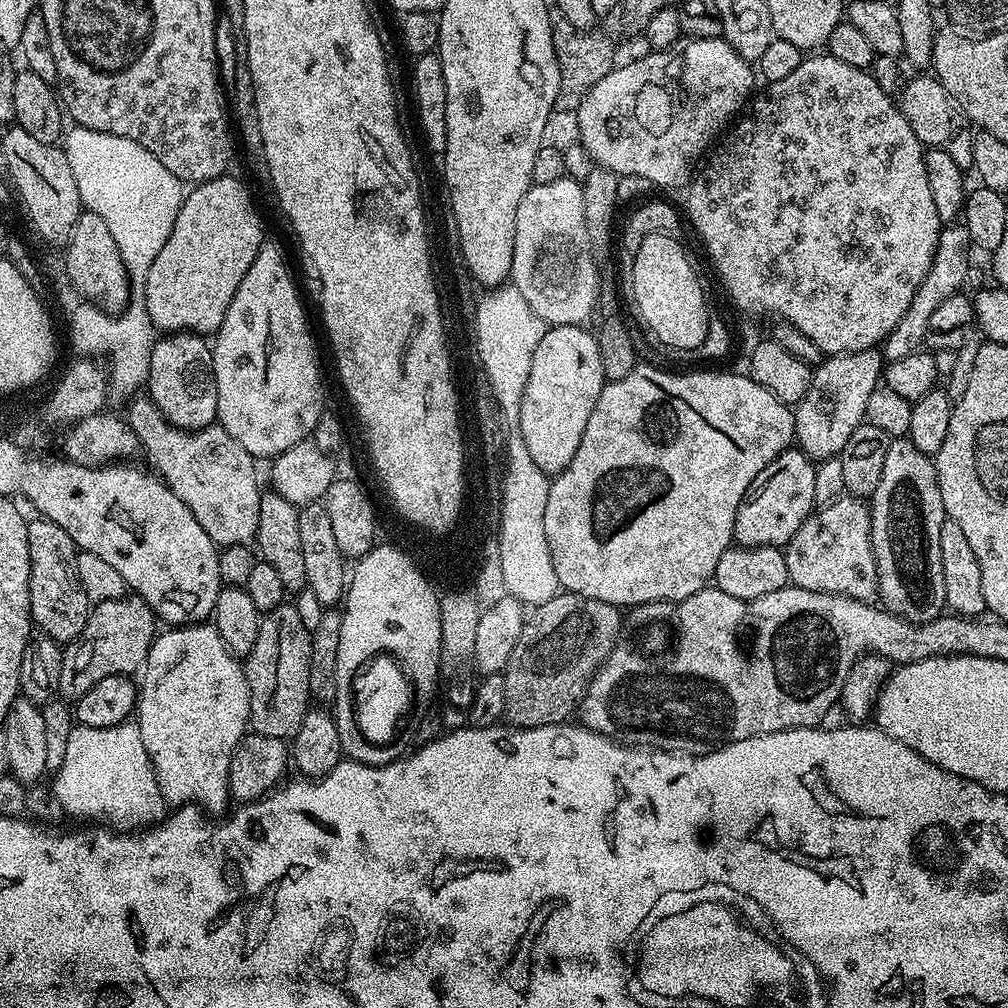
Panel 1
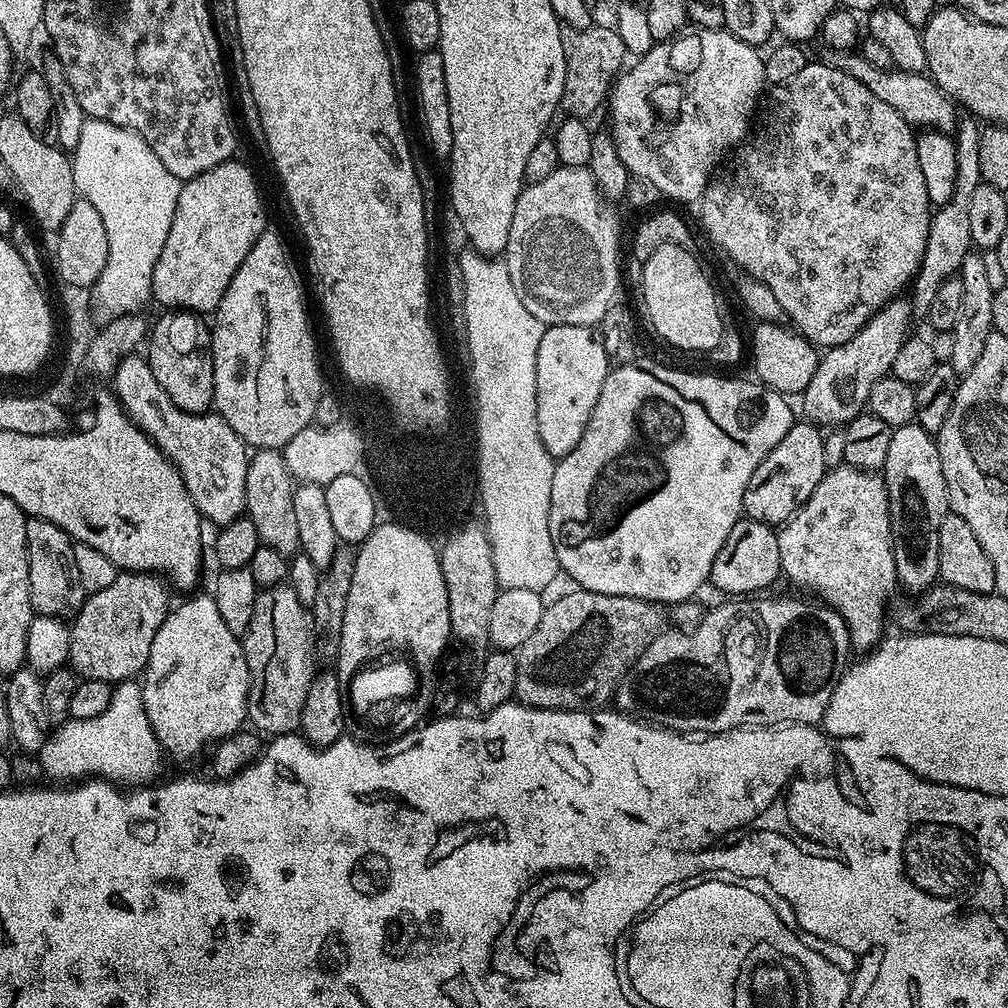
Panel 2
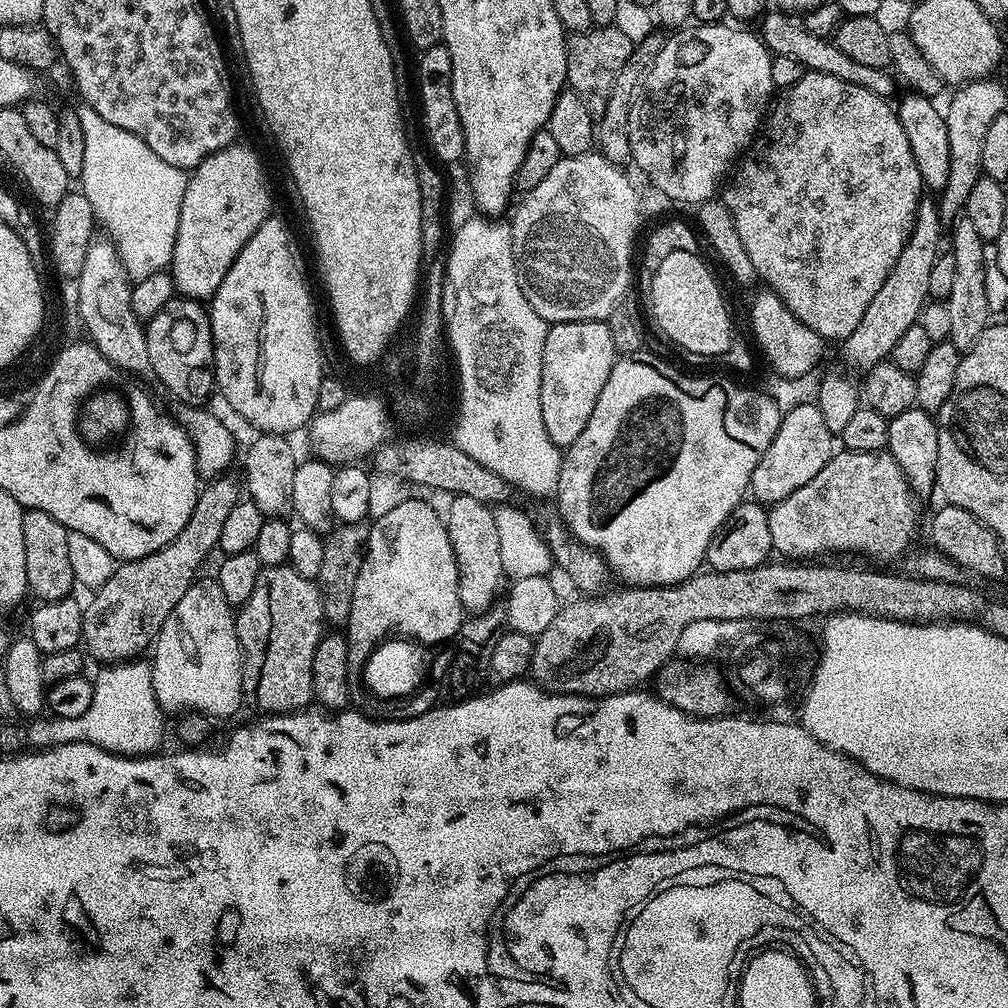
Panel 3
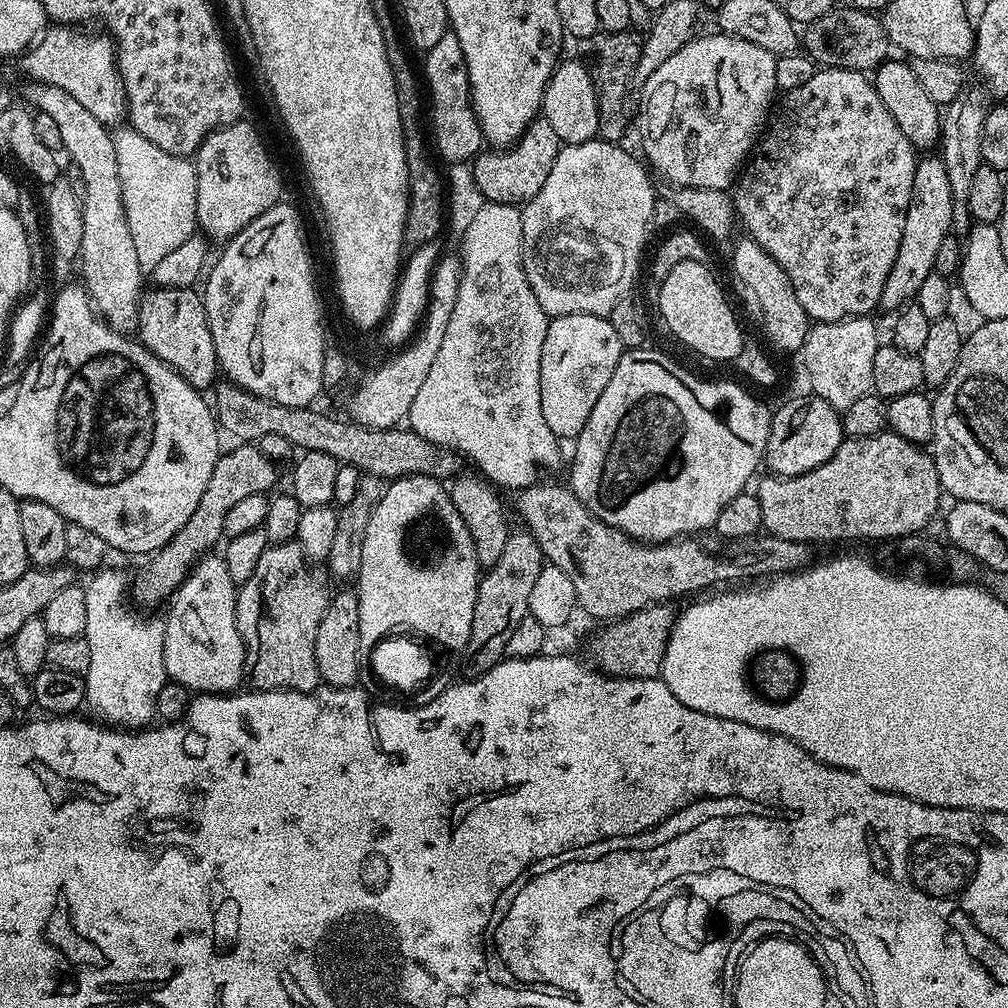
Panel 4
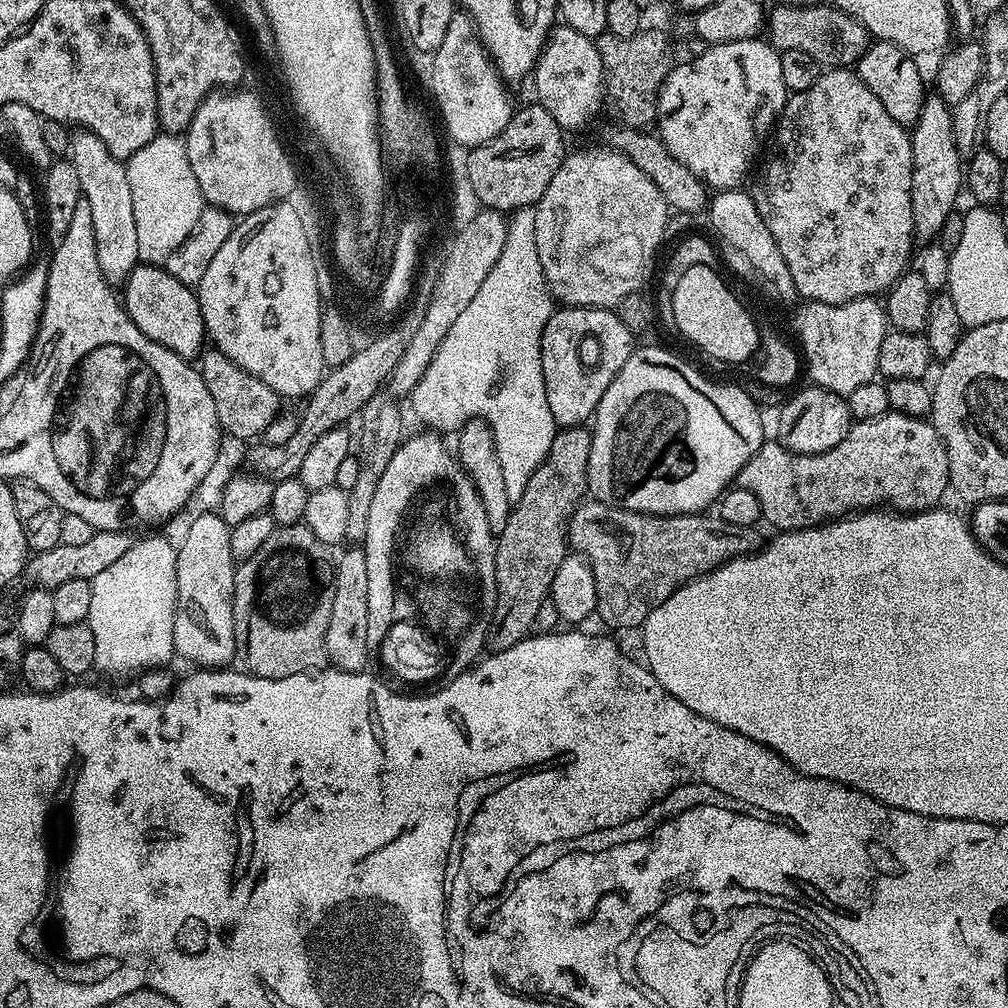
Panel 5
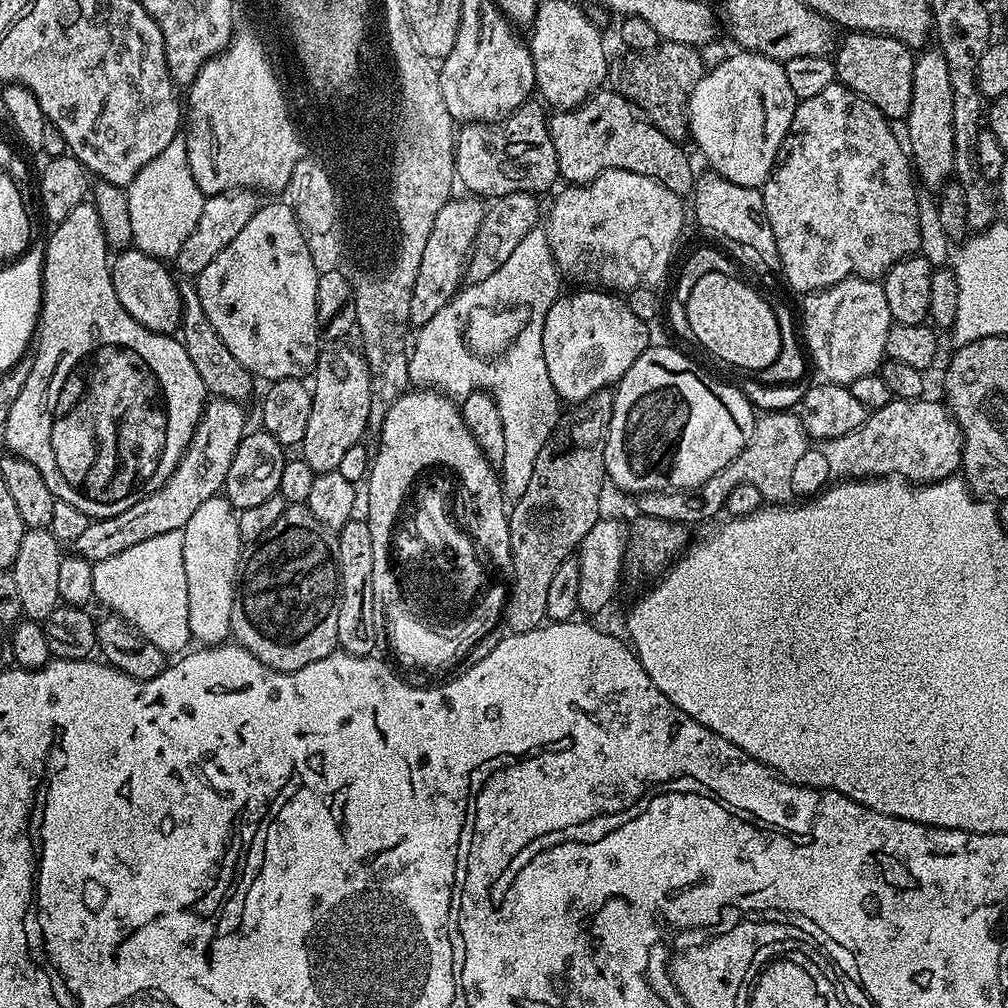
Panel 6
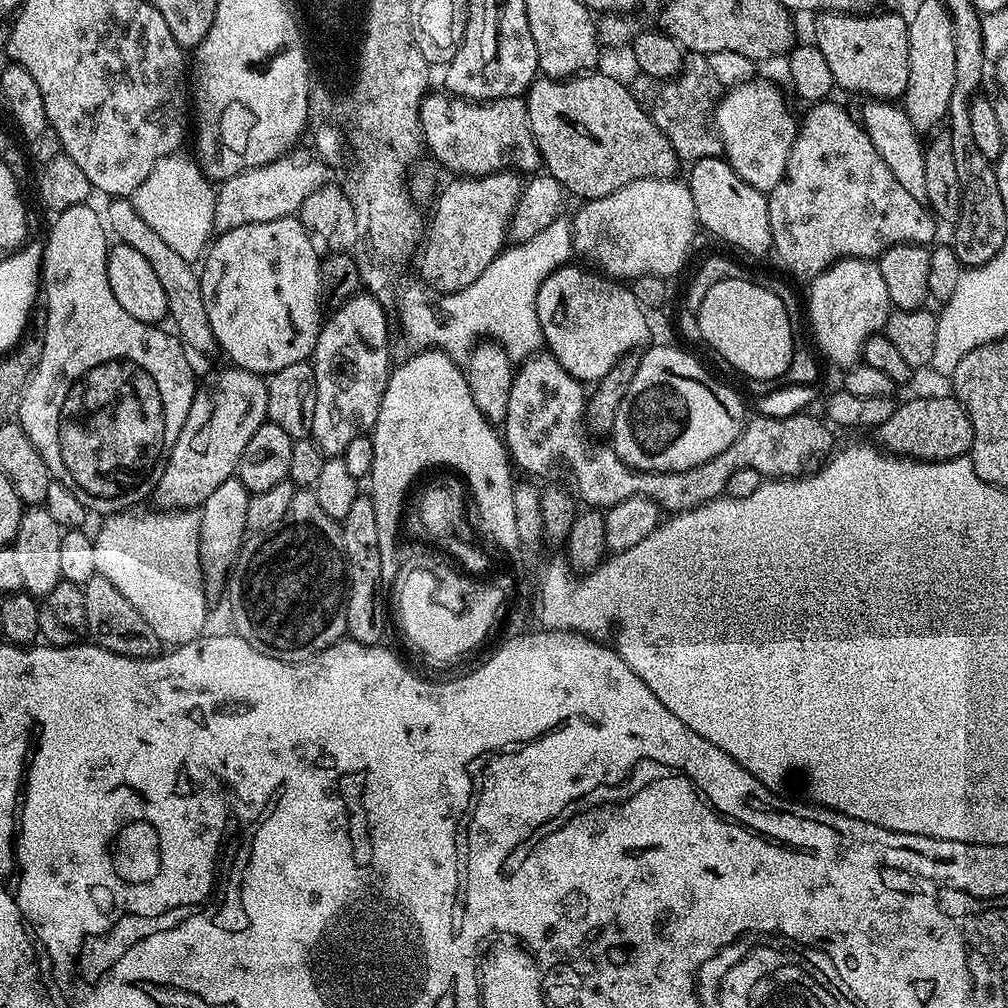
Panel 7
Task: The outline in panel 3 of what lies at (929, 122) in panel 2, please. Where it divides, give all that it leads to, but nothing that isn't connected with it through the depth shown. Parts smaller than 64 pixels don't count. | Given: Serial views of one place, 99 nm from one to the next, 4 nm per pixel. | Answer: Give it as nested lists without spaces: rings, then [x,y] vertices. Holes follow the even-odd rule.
[[[768,10],[763,13],[759,24],[758,35],[773,56],[795,58],[798,62],[802,62],[802,66],[807,71],[830,74],[834,78],[854,82],[854,86],[862,86],[866,90],[885,98],[891,97],[891,92],[896,88],[897,81],[891,71],[881,70],[874,66],[862,66],[860,62],[854,62],[852,58],[842,54],[842,50],[838,50],[831,39],[818,34],[810,34],[810,30],[806,30],[804,23],[795,15],[783,10]]]

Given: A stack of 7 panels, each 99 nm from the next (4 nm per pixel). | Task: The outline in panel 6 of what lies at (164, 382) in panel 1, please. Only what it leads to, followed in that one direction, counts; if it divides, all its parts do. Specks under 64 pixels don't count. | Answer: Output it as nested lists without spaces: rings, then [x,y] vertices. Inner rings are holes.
[[[135,246],[117,251],[111,265],[114,294],[118,294],[118,302],[122,302],[126,314],[130,314],[130,318],[134,318],[151,332],[163,336],[179,333],[182,318],[180,285],[169,265],[155,256],[139,252]]]

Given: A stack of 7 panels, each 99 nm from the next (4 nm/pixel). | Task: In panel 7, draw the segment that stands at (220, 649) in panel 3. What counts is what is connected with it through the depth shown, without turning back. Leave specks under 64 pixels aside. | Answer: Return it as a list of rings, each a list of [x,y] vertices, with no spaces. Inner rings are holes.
[[[238,478],[222,482],[210,498],[199,509],[200,517],[200,569],[204,572],[204,583],[209,593],[225,587],[235,565],[241,544],[246,539],[246,506],[250,493]]]

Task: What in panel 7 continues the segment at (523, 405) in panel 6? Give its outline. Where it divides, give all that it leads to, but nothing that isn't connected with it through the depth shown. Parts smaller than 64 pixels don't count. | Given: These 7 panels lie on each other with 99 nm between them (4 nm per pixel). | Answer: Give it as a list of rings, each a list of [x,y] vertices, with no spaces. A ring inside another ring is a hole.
[[[561,218],[550,222],[546,230],[532,233],[527,240],[505,247],[482,275],[461,292],[428,301],[420,296],[421,285],[412,284],[400,296],[400,324],[404,327],[404,336],[413,344],[413,349],[439,350],[453,358],[467,357],[476,347],[478,338],[487,337],[507,350],[513,362],[523,362],[537,355],[544,344],[536,305],[538,290],[555,268],[564,267],[573,256],[572,226]]]

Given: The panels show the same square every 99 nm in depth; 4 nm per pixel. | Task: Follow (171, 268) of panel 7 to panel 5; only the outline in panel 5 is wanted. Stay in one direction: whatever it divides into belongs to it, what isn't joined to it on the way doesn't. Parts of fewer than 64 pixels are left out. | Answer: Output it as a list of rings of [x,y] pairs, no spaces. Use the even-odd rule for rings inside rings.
[[[209,347],[198,357],[198,371],[202,382],[206,382],[206,390],[210,390],[210,398],[214,398],[214,410],[218,414],[218,422],[225,433],[237,436],[240,440],[252,440],[263,437],[264,431],[281,414],[282,397],[262,378],[254,378],[242,366],[238,366],[222,350]]]

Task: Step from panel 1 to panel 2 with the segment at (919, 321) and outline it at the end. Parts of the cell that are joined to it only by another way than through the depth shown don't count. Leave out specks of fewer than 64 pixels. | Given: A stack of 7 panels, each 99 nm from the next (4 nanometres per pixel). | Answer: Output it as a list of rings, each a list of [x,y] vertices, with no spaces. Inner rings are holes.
[[[961,119],[957,123],[954,139],[956,142],[956,169],[954,170],[954,194],[950,202],[939,205],[932,213],[930,230],[926,238],[926,250],[922,254],[920,268],[916,279],[910,285],[912,311],[916,314],[927,314],[934,294],[942,287],[942,282],[953,279],[959,273],[966,256],[973,251],[970,238],[970,198],[974,190],[982,183],[982,165],[978,163],[978,138],[981,125],[975,119]]]

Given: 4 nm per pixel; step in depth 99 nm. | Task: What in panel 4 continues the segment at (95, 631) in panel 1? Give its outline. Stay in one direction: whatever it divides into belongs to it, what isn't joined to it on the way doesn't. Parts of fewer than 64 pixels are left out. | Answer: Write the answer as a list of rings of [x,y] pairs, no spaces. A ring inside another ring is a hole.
[[[240,442],[225,451],[218,458],[214,466],[214,474],[210,474],[210,482],[206,482],[206,490],[190,514],[190,522],[174,534],[174,538],[166,546],[162,546],[151,557],[152,560],[137,576],[136,581],[131,581],[130,596],[140,604],[160,604],[175,593],[177,586],[188,577],[189,572],[199,562],[201,556],[211,553],[216,543],[221,543],[226,526],[226,514],[235,504],[242,502],[242,498],[268,494],[273,491],[276,484],[277,465],[273,459],[252,442]]]

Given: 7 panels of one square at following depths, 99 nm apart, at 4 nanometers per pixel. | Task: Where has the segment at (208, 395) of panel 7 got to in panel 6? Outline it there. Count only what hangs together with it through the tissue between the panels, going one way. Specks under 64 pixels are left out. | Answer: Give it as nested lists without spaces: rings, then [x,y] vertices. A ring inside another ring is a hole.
[[[209,399],[184,456],[167,482],[154,490],[154,494],[142,498],[142,502],[134,502],[130,510],[122,510],[122,514],[89,522],[82,538],[74,541],[78,555],[83,560],[93,562],[114,558],[122,554],[122,550],[130,550],[130,546],[146,542],[146,538],[158,538],[158,534],[170,534],[184,529],[186,522],[190,522],[190,517],[194,515],[194,510],[198,510],[206,498],[217,495],[223,489],[226,474],[230,471],[230,462],[234,462],[234,454],[246,434],[244,407],[239,400]]]

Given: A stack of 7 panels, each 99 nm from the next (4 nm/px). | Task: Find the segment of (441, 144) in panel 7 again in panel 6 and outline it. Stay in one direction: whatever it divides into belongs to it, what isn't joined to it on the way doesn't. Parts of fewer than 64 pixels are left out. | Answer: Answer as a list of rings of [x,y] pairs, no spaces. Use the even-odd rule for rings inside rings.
[[[530,98],[518,110],[514,110],[505,120],[496,124],[464,124],[455,133],[454,153],[456,155],[456,180],[469,188],[471,195],[476,198],[495,198],[506,194],[531,192],[541,194],[558,180],[558,154],[554,154],[554,142],[550,142],[548,129],[549,113],[539,99]]]

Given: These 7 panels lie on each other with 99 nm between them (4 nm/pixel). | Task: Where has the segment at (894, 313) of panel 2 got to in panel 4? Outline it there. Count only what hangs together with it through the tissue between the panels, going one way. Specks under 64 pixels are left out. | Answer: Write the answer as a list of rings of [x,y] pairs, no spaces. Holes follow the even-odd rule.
[[[921,155],[916,161],[914,170],[914,186],[910,194],[910,206],[906,210],[906,226],[902,229],[902,242],[898,245],[894,266],[890,266],[890,275],[886,278],[886,286],[882,286],[881,309],[899,310],[905,304],[915,301],[918,286],[922,286],[922,282],[926,282],[926,278],[936,267],[942,238],[946,238],[952,232],[952,215],[953,199],[946,166],[943,165],[939,155]]]

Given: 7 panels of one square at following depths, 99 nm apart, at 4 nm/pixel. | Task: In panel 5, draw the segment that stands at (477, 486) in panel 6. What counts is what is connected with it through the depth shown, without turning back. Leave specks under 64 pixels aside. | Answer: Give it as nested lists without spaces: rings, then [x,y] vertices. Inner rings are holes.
[[[435,435],[412,436],[403,441],[396,449],[394,458],[386,466],[382,478],[378,478],[378,490],[374,494],[374,503],[370,505],[370,522],[366,522],[366,534],[362,547],[366,554],[366,583],[370,586],[370,634],[369,645],[379,645],[390,630],[392,624],[403,617],[406,608],[400,605],[398,589],[392,580],[392,571],[388,565],[388,544],[392,544],[392,528],[396,528],[396,516],[400,516],[400,508],[404,508],[404,500],[412,496],[412,488],[416,484],[424,484],[424,480],[432,480],[432,476],[448,476],[448,484],[456,488],[456,500],[460,500],[460,512],[472,512],[472,520],[460,520],[460,528],[464,528],[464,536],[468,536],[468,548],[472,548],[472,556],[476,556],[476,568],[480,568],[480,580],[484,580],[484,588],[488,584],[496,584],[494,564],[494,533],[488,525],[487,512],[482,504],[478,489],[474,482],[461,468],[460,461],[451,451],[444,449],[444,444]]]

